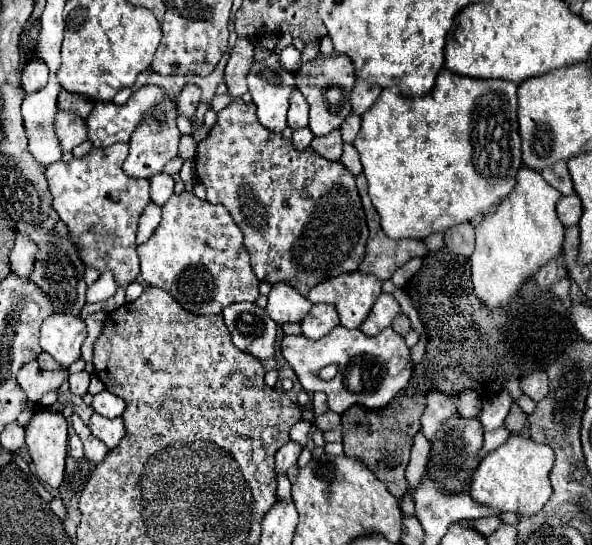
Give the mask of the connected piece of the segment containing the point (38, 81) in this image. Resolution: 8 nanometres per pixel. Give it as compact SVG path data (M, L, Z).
M30 61L22 71L22 87L26 93L42 89L48 81L48 67L44 61Z

